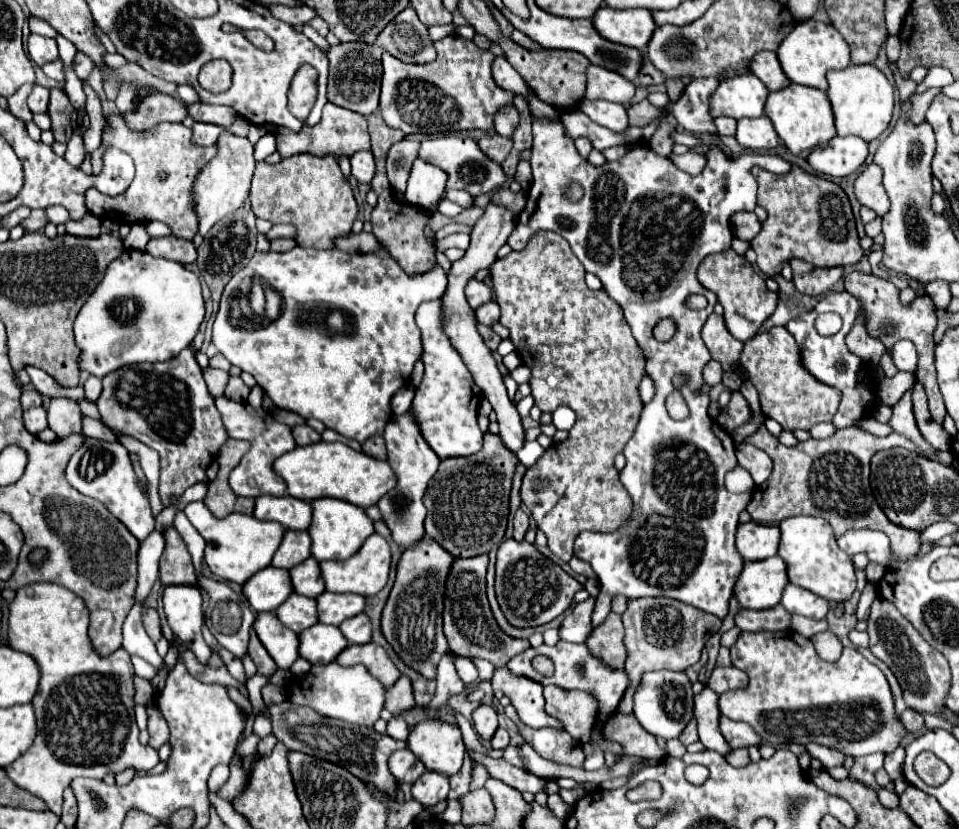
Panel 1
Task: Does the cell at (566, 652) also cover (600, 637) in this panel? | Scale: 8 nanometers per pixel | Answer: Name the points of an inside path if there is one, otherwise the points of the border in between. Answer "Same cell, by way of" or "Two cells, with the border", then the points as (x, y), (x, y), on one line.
Two cells, with the border (585, 643), (588, 646), (589, 652), (594, 657), (597, 657), (599, 660), (602, 660), (609, 668), (625, 670)

